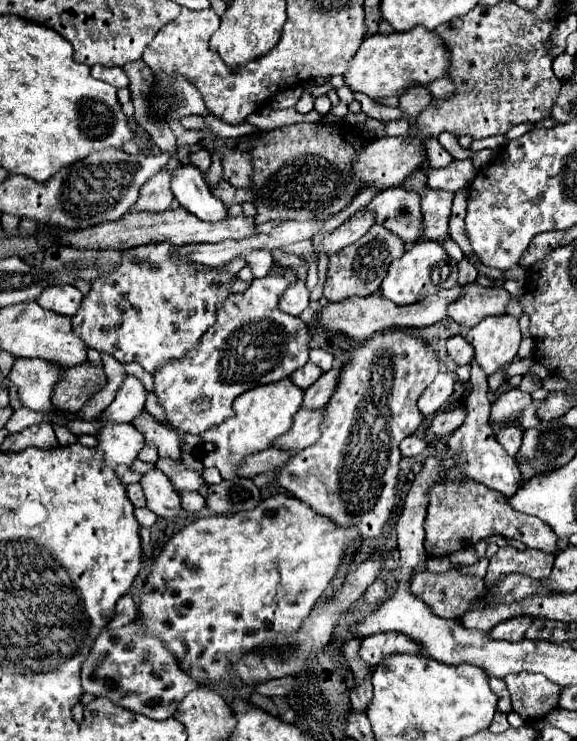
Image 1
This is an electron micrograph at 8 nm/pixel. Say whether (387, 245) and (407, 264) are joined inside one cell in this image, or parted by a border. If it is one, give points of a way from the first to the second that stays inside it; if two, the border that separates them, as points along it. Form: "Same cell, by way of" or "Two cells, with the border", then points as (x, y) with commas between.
Two cells, with the border (379, 291), (382, 281), (384, 281), (384, 279), (387, 277), (388, 267), (390, 266), (390, 263), (392, 263), (394, 259), (402, 257), (407, 247)

